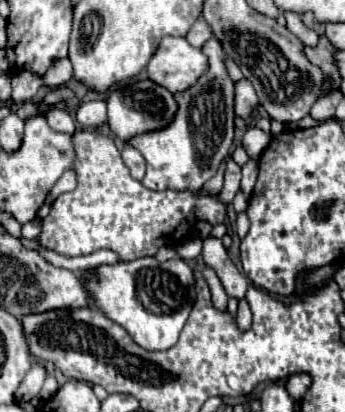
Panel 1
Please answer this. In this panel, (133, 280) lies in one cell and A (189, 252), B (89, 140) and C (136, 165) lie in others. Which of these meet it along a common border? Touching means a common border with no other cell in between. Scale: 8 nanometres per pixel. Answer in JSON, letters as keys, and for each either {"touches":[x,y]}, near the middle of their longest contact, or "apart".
{"A":{"touches":[183,259]},"B":{"touches":[136,259]},"C":"apart"}

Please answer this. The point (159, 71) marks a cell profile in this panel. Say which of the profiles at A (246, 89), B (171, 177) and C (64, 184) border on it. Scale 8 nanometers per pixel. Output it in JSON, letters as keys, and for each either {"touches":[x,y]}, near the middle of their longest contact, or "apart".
{"A":"apart","B":{"touches":[202,75]},"C":"apart"}

